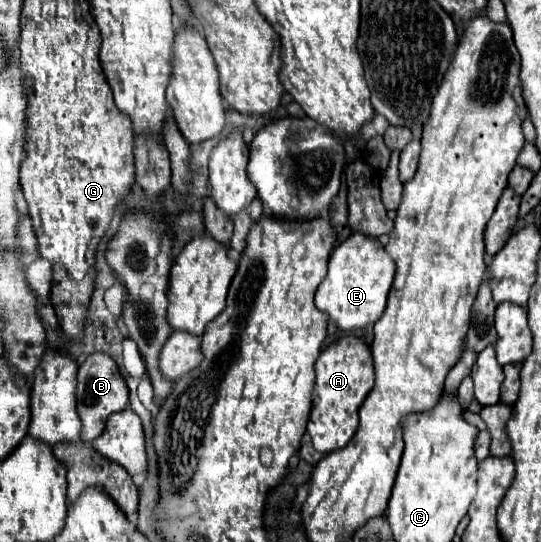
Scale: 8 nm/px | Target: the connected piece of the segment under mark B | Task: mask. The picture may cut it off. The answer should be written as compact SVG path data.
M93 352L85 358L79 366L77 374L77 412L81 418L81 440L91 442L95 440L107 422L107 416L113 412L121 412L127 408L129 402L129 388L115 364L115 360L105 352Z

